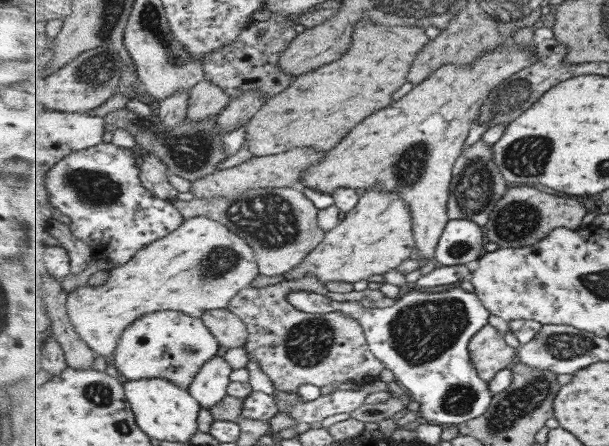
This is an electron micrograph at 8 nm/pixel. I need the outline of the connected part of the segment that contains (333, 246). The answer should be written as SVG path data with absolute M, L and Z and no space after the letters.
M383 187L365 190L359 205L341 216L338 225L326 232L325 239L299 265L287 272L285 279L295 281L311 274L327 285L329 281L357 283L373 275L383 275L414 256L414 239L409 203L393 191L383 191Z

